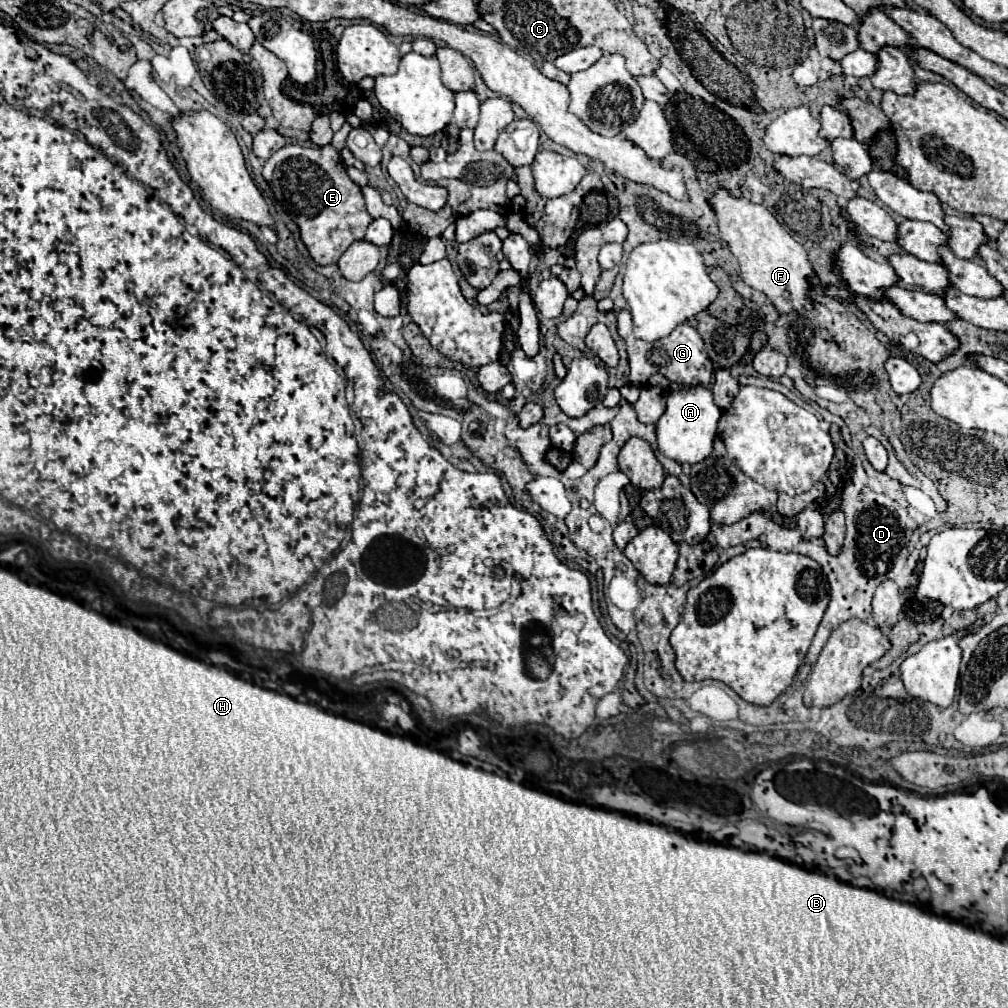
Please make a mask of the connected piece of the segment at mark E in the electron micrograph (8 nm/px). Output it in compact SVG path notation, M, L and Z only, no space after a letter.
M289 143L267 159L263 177L271 183L275 197L285 203L287 211L297 221L301 239L319 265L337 263L353 241L363 239L367 225L373 221L365 211L361 187L349 179L341 155L333 145L303 147L299 143Z

